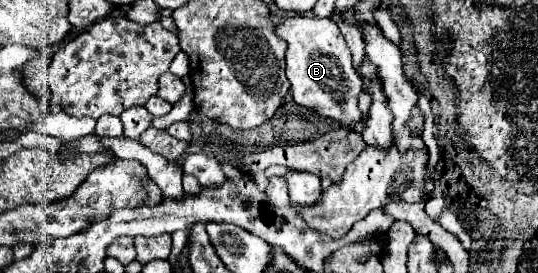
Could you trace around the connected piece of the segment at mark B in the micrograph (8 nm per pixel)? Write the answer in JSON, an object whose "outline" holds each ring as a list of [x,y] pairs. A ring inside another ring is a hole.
{"outline":[[[293,16],[285,18],[275,32],[289,44],[287,78],[291,82],[293,100],[317,116],[329,118],[347,130],[353,130],[357,124],[361,124],[363,112],[357,106],[361,80],[355,74],[351,50],[347,48],[337,24],[331,18],[319,20],[315,16]]]}

